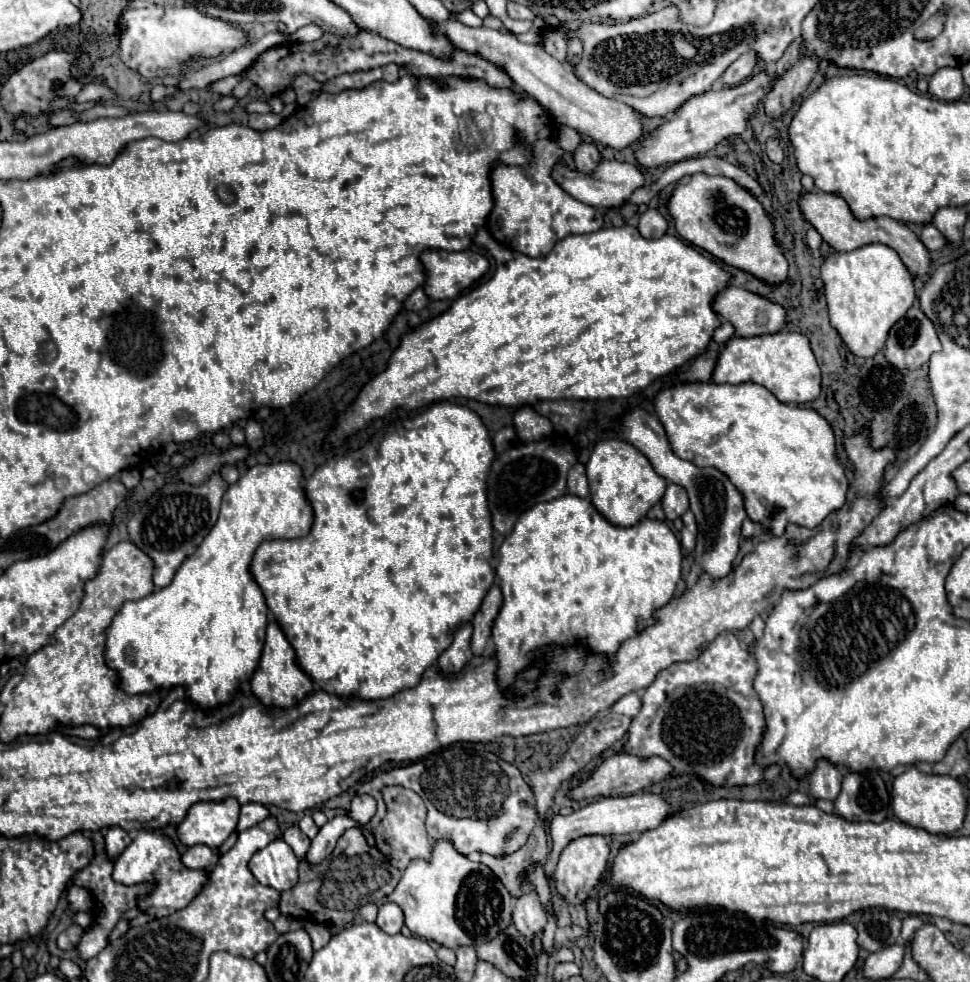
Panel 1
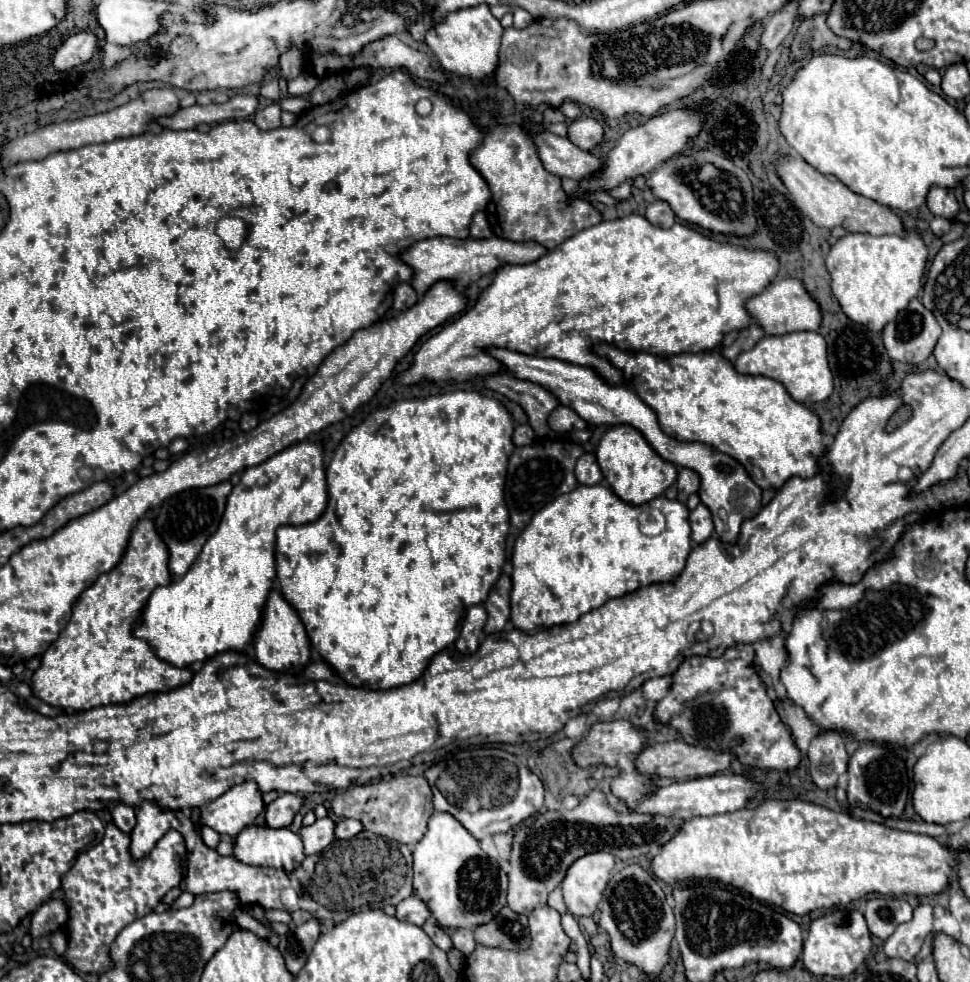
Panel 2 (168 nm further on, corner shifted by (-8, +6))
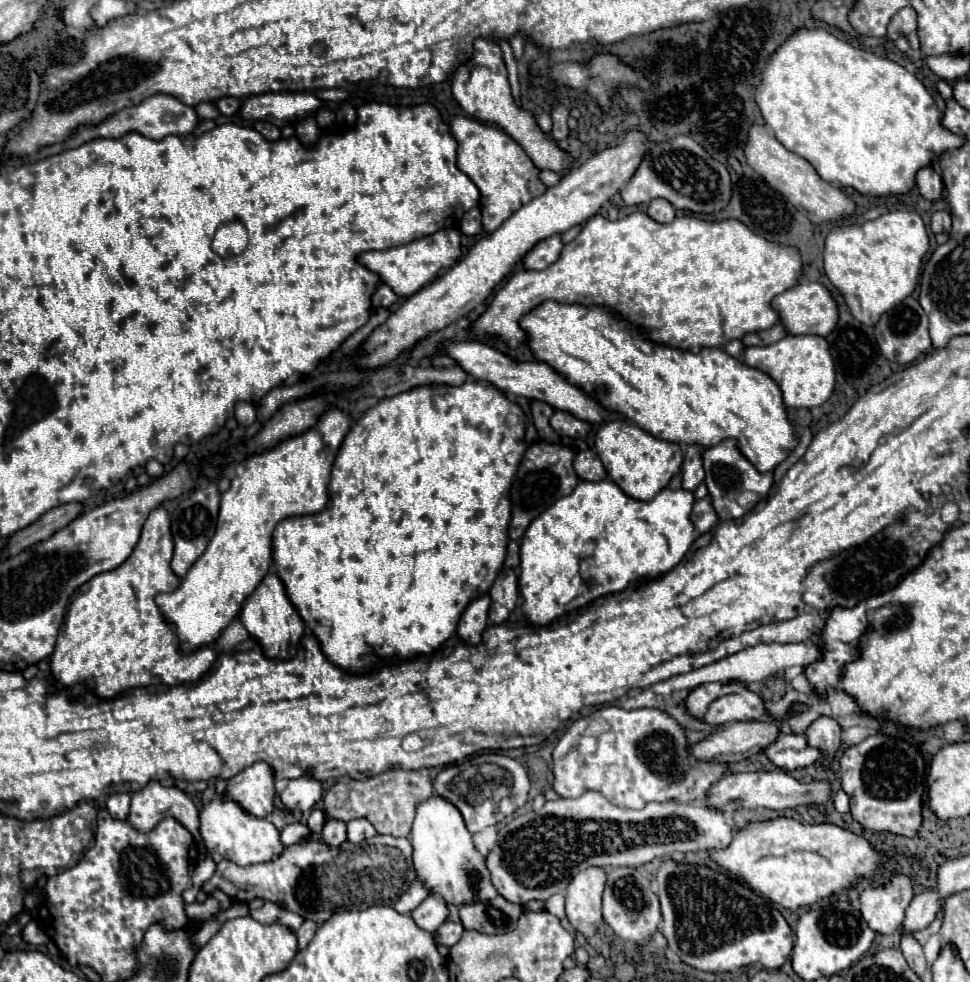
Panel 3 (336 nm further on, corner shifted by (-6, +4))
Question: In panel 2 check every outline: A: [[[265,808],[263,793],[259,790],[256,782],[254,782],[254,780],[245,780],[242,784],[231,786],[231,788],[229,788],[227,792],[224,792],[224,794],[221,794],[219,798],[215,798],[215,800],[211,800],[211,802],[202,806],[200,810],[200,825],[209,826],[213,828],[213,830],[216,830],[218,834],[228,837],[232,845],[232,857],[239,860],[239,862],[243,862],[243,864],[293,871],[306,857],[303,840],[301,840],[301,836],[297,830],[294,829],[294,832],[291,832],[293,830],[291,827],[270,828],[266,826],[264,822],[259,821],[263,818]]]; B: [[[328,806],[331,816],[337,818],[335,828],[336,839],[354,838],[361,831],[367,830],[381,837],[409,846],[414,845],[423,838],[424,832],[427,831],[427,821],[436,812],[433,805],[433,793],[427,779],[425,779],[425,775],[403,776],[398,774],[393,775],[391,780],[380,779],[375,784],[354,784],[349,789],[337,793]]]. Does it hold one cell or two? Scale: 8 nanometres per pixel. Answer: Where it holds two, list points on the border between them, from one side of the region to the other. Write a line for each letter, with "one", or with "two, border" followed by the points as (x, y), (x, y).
A: two, border (259, 821), (245, 825), (229, 838)
B: two, border (337, 820), (340, 818), (356, 818), (364, 829)

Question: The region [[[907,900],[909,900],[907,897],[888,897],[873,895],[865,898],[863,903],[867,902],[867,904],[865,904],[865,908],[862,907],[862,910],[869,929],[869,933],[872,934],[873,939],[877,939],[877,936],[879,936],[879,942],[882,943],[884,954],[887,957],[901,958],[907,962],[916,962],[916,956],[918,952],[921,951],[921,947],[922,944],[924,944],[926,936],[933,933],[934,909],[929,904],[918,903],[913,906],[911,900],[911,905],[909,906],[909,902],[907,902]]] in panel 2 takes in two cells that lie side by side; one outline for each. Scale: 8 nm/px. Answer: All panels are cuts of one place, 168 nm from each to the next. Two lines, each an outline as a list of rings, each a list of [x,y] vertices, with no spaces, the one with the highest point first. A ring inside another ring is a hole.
[[[877,895],[865,898],[863,903],[867,902],[867,904],[865,904],[865,908],[862,907],[862,910],[869,933],[872,934],[873,939],[877,939],[877,936],[879,936],[879,942],[882,943],[886,938],[891,936],[892,932],[895,932],[899,924],[912,920],[914,906],[911,900],[911,905],[909,906],[909,902],[907,902],[907,900],[909,900],[907,897],[888,897]]]
[[[915,904],[912,920],[899,924],[895,932],[882,942],[884,954],[889,958],[916,962],[916,956],[921,951],[926,936],[933,933],[933,911],[929,904]]]

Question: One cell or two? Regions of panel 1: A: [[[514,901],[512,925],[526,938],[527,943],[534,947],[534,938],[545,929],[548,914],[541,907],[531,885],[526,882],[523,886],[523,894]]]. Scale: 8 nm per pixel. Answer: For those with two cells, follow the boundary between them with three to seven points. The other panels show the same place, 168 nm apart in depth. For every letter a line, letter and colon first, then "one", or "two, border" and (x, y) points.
A: one

